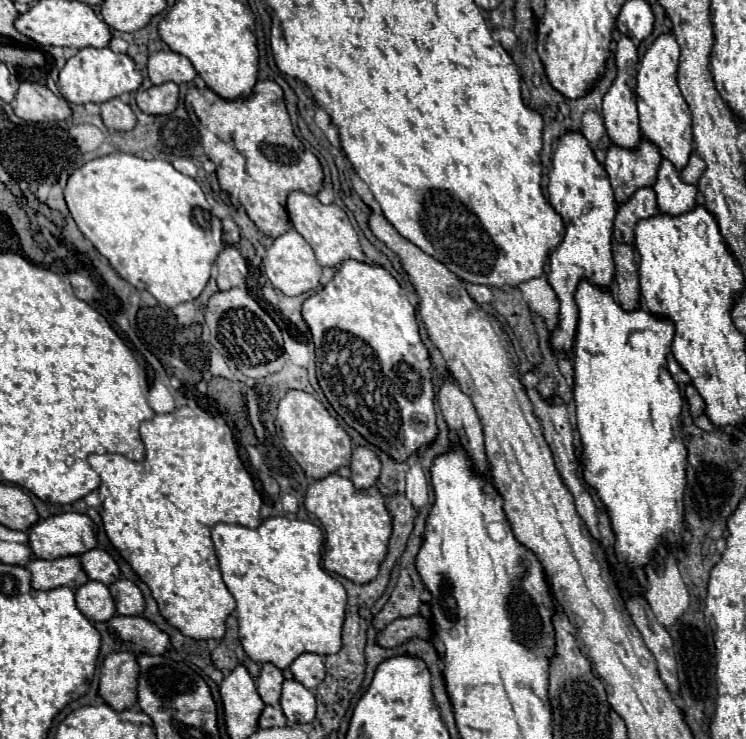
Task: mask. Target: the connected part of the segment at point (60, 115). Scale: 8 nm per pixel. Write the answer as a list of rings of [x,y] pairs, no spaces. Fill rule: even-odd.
[[[22,82],[16,92],[16,116],[26,122],[54,122],[72,116],[70,104],[40,84]]]

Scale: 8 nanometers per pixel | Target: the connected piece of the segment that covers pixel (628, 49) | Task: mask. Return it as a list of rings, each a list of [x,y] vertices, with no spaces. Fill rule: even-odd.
[[[622,36],[616,44],[616,64],[618,64],[618,78],[610,86],[604,96],[602,118],[608,130],[608,136],[614,144],[624,144],[624,148],[636,148],[636,140],[640,140],[638,128],[638,110],[636,110],[636,66],[638,66],[638,52],[630,38]]]

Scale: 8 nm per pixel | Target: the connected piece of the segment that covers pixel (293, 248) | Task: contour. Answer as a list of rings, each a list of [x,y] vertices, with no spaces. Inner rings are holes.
[[[288,230],[286,234],[274,240],[274,244],[266,252],[264,268],[266,268],[266,276],[270,278],[272,286],[282,290],[286,296],[298,296],[302,292],[314,290],[322,276],[322,266],[316,262],[312,248],[306,244],[306,240],[296,230]]]

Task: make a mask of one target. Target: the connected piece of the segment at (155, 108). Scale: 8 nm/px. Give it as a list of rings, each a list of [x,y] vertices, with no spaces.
[[[166,82],[136,94],[136,104],[144,114],[170,114],[178,104],[178,86]]]

